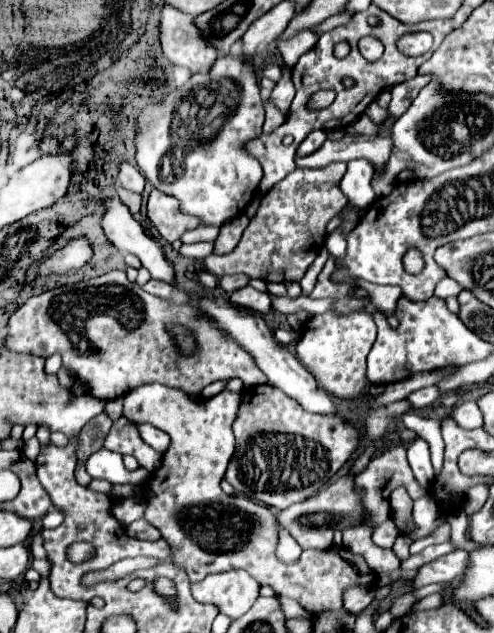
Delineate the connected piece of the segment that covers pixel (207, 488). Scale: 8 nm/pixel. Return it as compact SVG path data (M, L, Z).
M162 384L138 386L138 390L132 390L130 394L124 396L124 416L130 422L134 424L154 422L156 428L162 428L172 438L170 448L164 452L162 466L144 484L144 488L154 494L152 498L148 498L148 510L144 518L162 532L162 538L174 550L174 562L186 568L190 582L200 582L214 572L242 568L248 570L258 580L258 584L262 586L268 584L274 588L276 594L296 598L304 606L304 610L312 614L318 614L322 610L342 610L342 594L346 588L368 586L376 582L376 574L368 568L362 556L352 554L344 546L330 546L330 550L304 550L294 564L284 564L276 558L276 546L278 546L278 528L274 526L276 514L268 506L258 504L252 498L228 496L220 492L220 480L224 478L226 466L234 454L232 422L238 416L240 398L242 392L230 392L230 390L224 390L212 398L192 398L188 394L182 394L182 390L174 390Z

